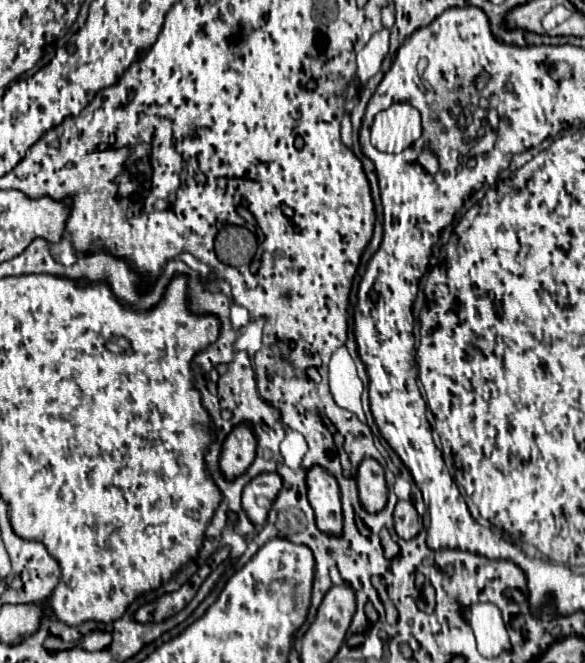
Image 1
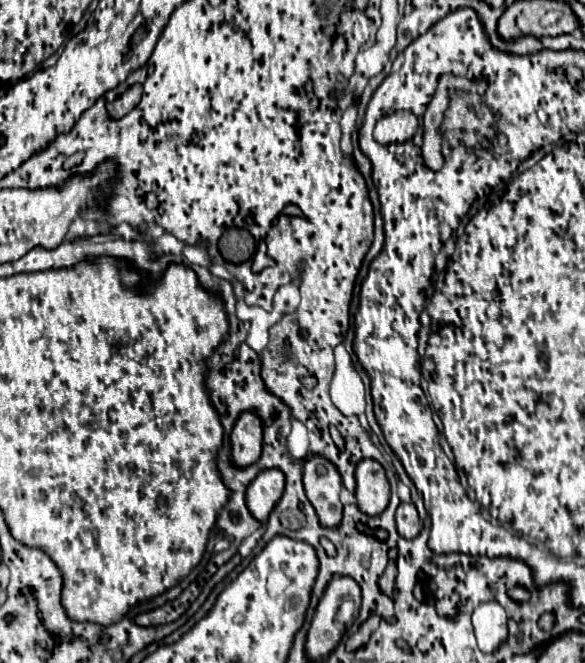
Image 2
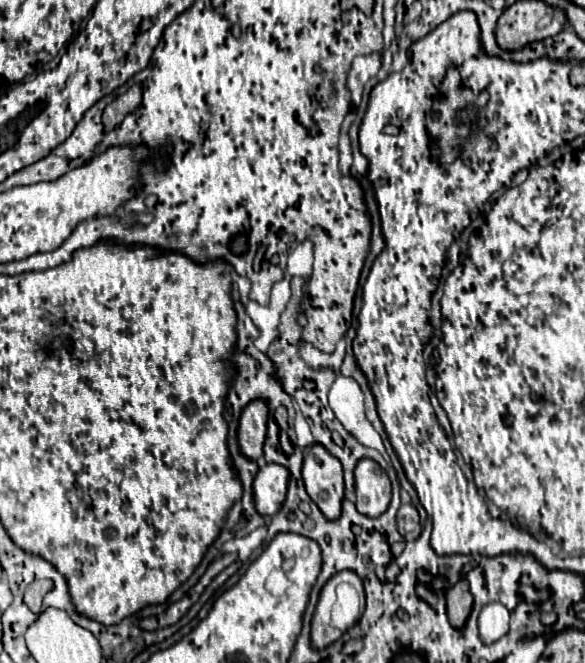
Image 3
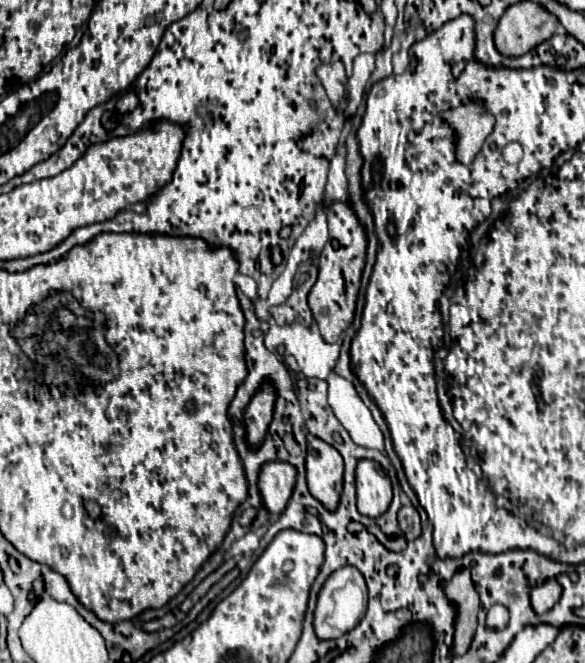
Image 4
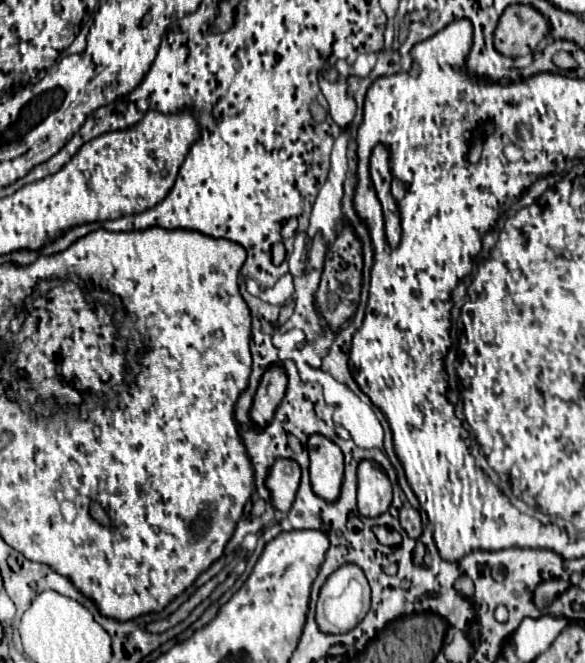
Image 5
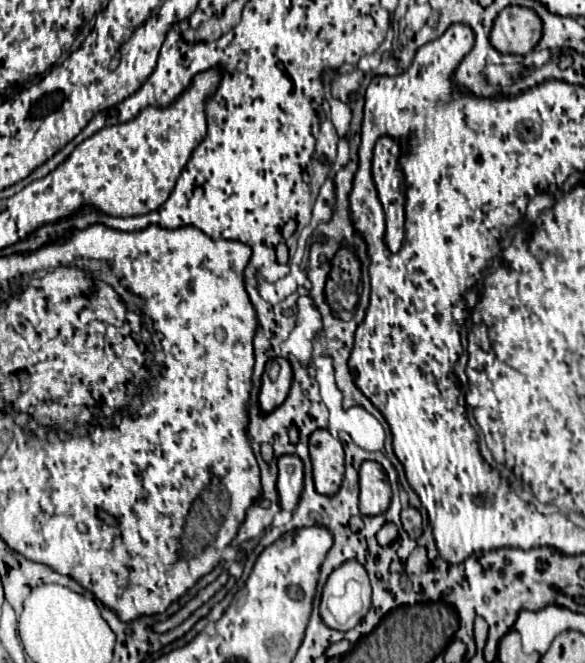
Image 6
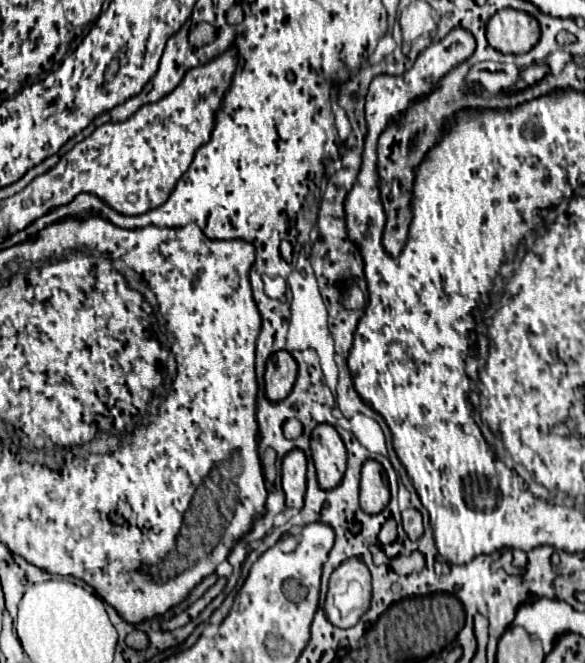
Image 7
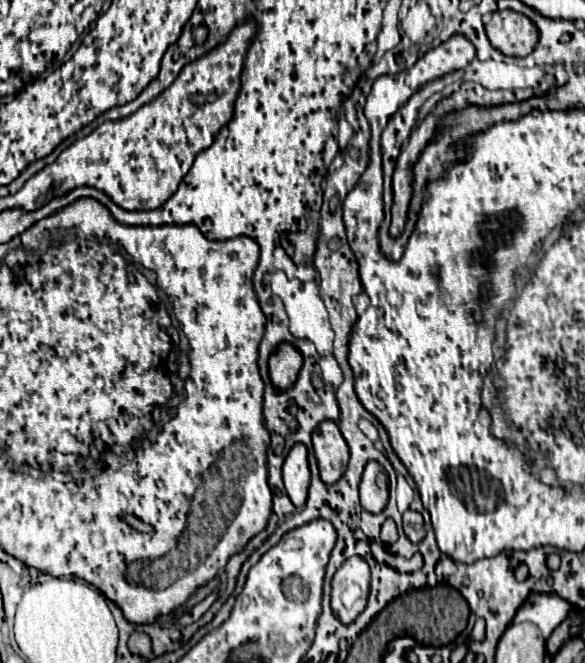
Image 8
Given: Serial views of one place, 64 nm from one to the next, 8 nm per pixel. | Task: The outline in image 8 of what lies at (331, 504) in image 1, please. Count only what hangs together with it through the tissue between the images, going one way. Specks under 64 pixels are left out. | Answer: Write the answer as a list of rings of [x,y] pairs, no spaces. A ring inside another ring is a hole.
[[[332,420],[320,422],[320,426],[312,432],[312,444],[320,468],[320,478],[326,484],[334,484],[344,474],[350,458],[340,426]]]

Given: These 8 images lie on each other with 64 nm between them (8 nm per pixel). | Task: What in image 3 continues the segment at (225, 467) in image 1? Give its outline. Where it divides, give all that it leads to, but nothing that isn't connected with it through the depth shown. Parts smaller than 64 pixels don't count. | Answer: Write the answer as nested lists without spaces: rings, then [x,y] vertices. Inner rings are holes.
[[[252,400],[252,404],[248,404],[246,410],[242,412],[238,428],[240,450],[250,460],[262,458],[266,424],[268,424],[268,404],[264,404],[264,400]]]

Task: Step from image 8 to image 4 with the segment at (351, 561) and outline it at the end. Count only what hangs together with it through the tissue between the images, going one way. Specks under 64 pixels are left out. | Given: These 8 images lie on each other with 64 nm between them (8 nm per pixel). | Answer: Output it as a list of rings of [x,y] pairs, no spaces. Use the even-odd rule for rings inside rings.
[[[344,566],[340,570],[332,572],[332,576],[328,576],[328,580],[324,582],[324,588],[318,594],[316,612],[314,612],[316,636],[322,640],[340,638],[342,634],[352,630],[364,618],[366,608],[368,608],[368,588],[366,588],[362,572],[354,566]]]

